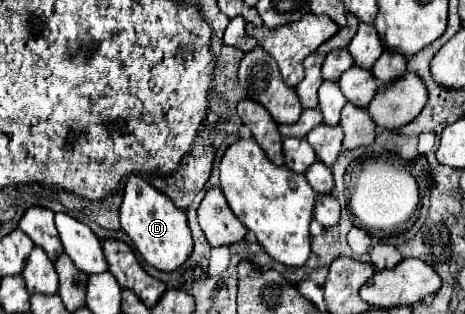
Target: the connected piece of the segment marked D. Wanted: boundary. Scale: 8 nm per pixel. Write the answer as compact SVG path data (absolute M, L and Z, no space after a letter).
M132 174L126 182L124 200L120 206L120 226L134 242L136 250L156 270L172 272L186 262L192 254L192 234L186 222L186 214L166 198L166 194L158 192L154 186L144 182L140 176Z

